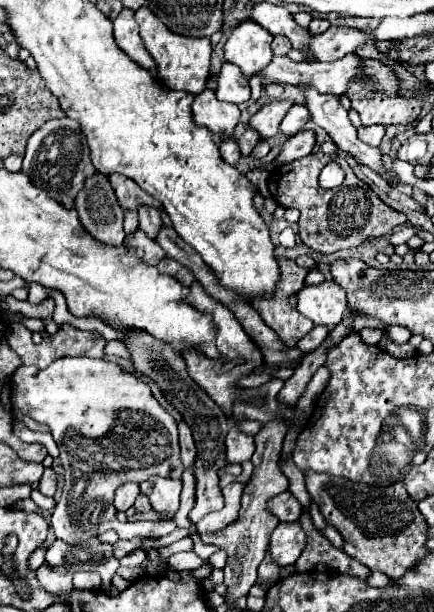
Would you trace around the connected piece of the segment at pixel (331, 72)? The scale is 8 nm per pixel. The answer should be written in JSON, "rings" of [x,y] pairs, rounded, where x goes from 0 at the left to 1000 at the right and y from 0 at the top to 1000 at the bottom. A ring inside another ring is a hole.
{"rings":[[[816,87],[770,100],[770,103],[677,103],[668,100],[664,93],[641,93],[631,90],[622,106],[613,106],[594,123],[613,126],[613,129],[627,129],[636,136],[664,136],[664,139],[687,139],[687,142],[724,142],[733,152],[760,152],[760,155],[774,155],[774,158],[788,158],[797,155],[797,145],[802,139],[825,129],[825,126],[839,126],[834,119],[834,96]]]}

